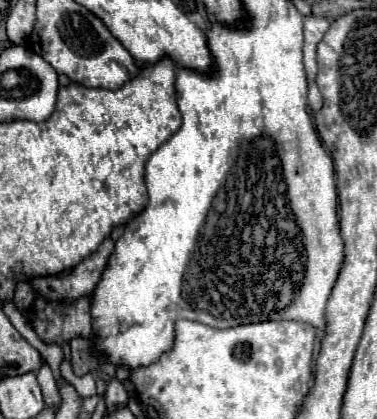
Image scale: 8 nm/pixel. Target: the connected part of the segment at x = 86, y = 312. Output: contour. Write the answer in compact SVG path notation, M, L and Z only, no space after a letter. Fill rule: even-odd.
M36 298L36 316L34 330L44 342L62 344L72 336L92 338L92 316L90 316L90 298L78 298L76 302L64 306L58 302L48 302Z

